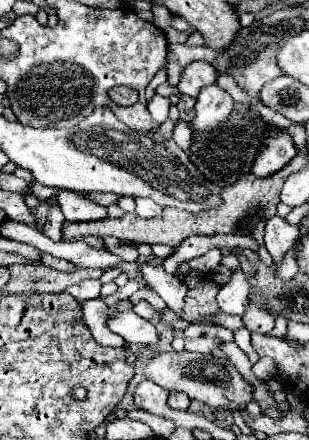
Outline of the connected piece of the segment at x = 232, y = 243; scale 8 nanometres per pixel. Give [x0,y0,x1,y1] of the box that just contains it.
[163,236,259,274]

